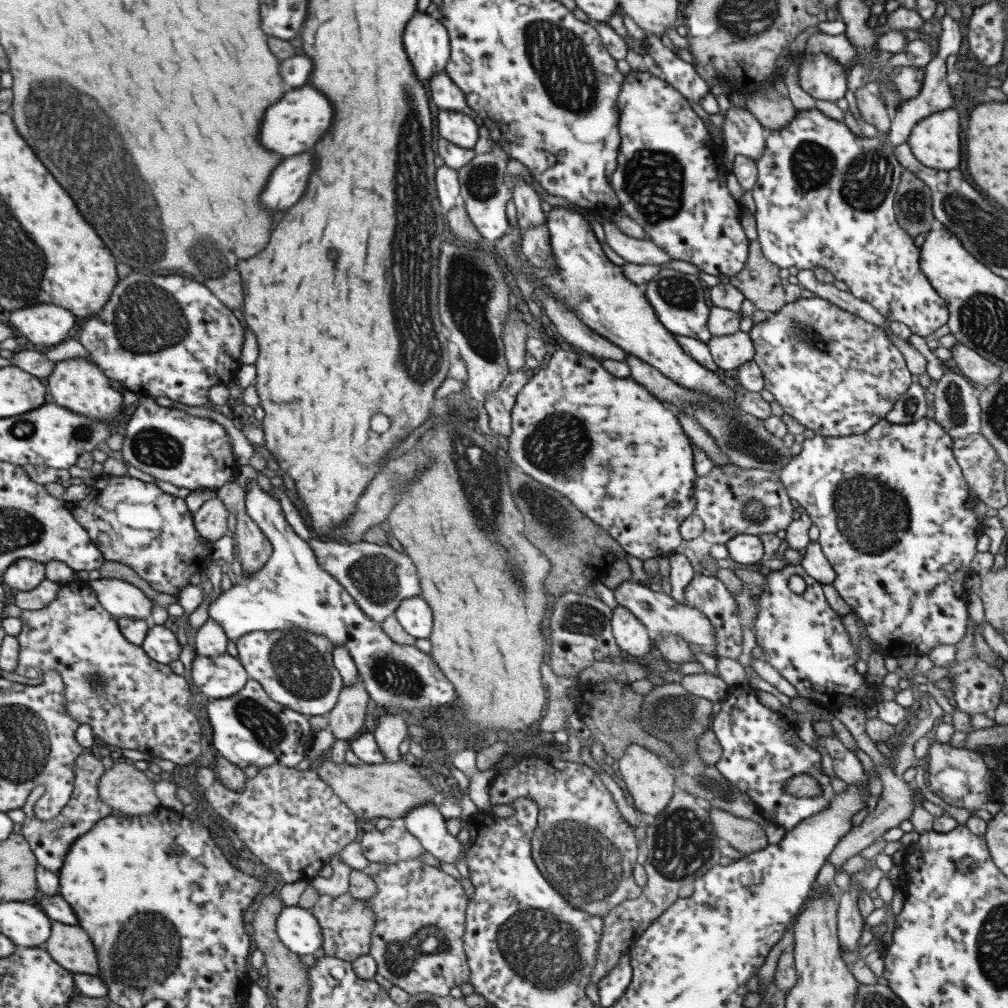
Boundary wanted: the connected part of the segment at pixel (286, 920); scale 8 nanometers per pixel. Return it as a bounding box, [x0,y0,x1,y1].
[275,906,321,955]

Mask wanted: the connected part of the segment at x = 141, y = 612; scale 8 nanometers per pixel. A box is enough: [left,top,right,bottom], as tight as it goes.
[88,579,153,623]

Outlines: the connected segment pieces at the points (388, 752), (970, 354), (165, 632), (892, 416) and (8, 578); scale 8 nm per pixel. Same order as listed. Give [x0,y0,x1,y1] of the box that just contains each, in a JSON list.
[[372,712,409,763],[945,343,1001,388],[140,624,182,665],[884,383,926,424],[2,559,44,591]]

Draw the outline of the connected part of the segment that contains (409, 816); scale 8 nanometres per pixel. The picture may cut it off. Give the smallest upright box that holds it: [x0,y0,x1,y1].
[400,804,467,864]

